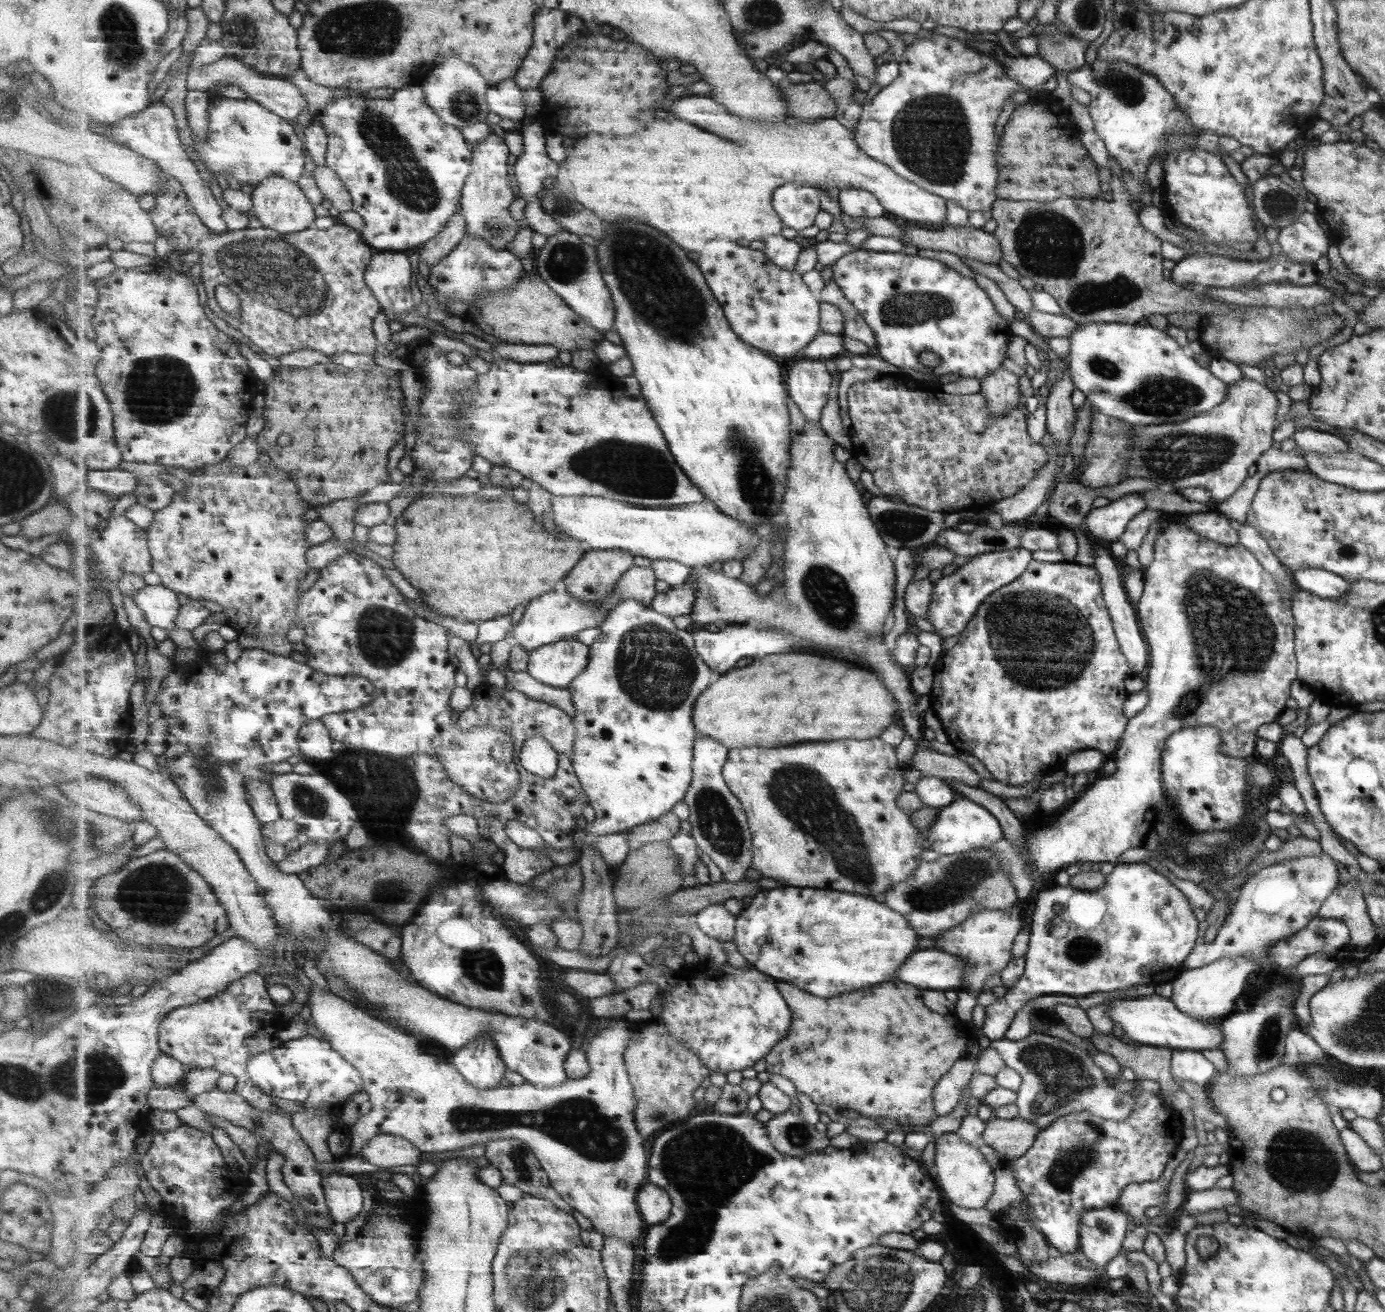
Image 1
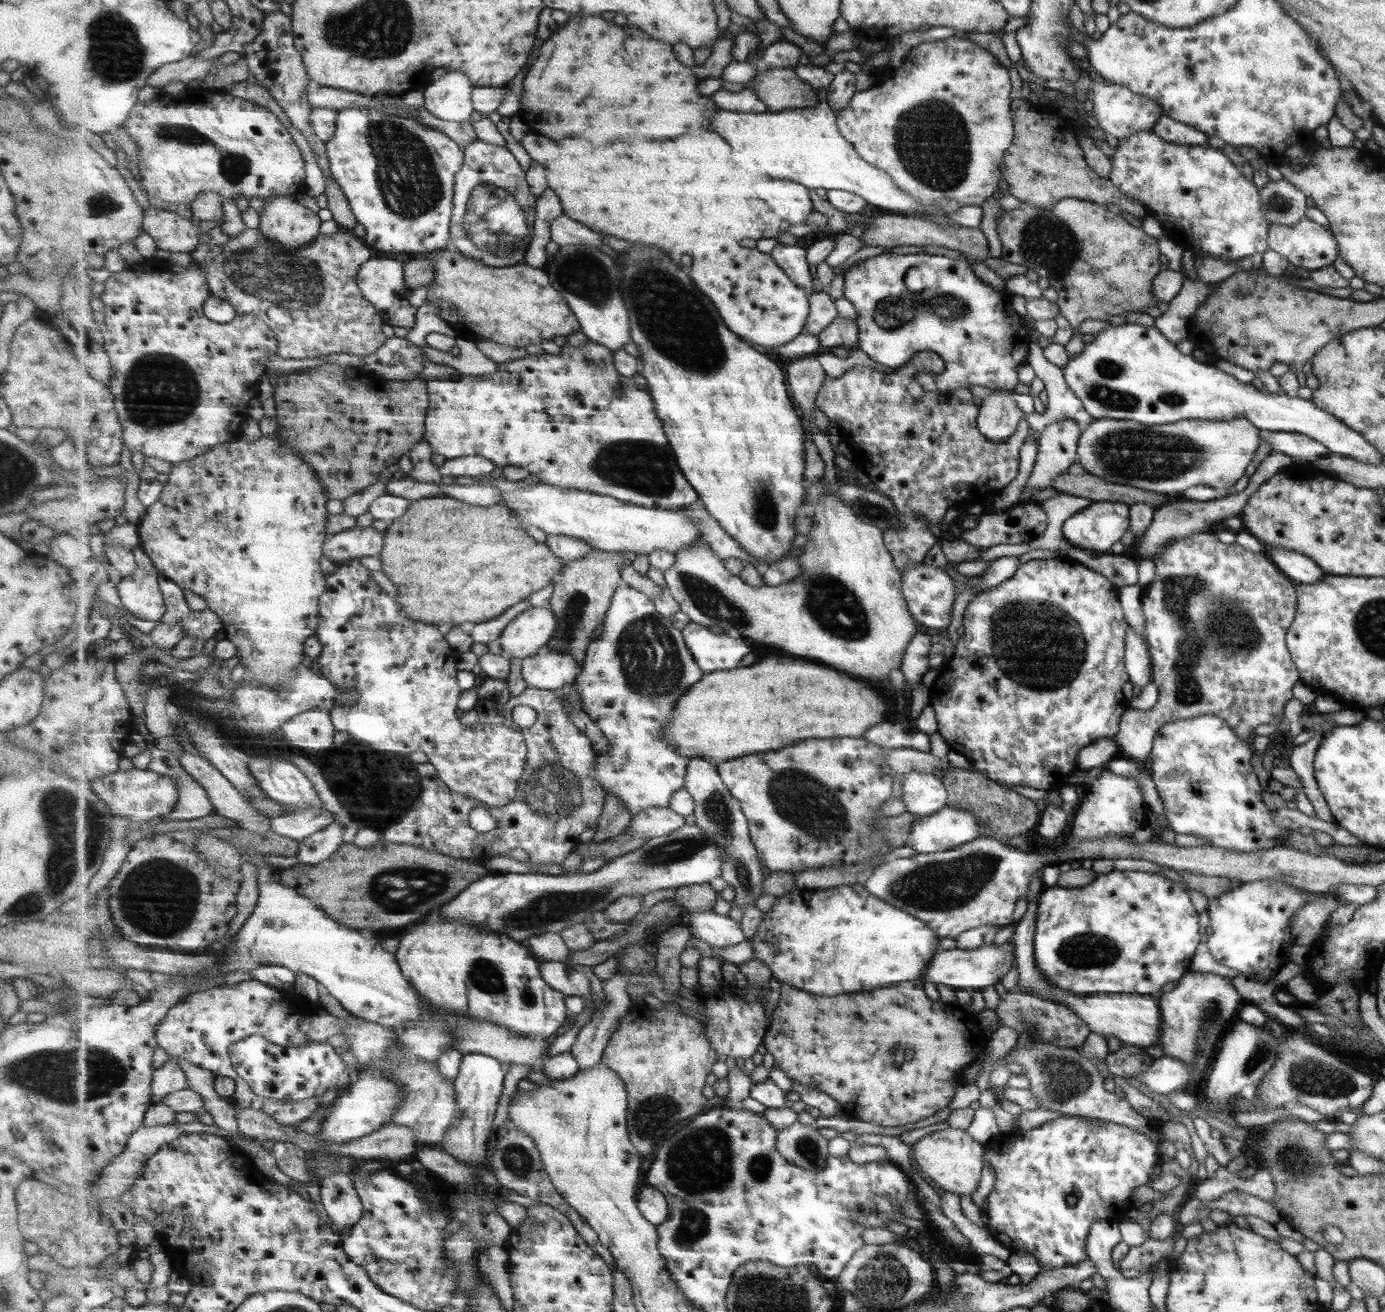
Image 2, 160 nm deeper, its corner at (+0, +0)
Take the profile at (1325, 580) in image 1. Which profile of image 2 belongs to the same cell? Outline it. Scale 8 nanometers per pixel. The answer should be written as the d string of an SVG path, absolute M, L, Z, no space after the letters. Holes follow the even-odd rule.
M1265 546L1265 554L1289 580L1296 580L1298 584L1313 584L1325 575L1307 555L1294 550Z

